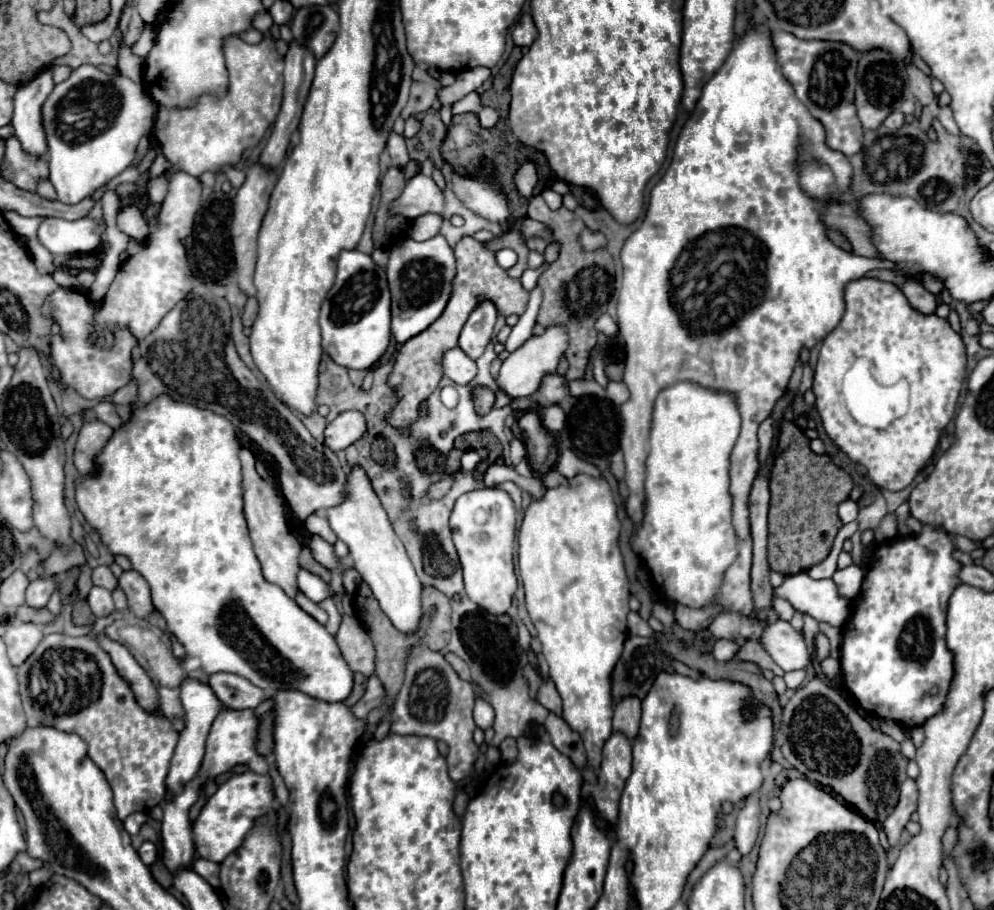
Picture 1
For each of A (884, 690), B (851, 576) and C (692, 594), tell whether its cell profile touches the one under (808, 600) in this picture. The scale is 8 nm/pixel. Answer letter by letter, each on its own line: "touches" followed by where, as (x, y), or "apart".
A: touches (849, 615)
B: touches (839, 593)
C: apart

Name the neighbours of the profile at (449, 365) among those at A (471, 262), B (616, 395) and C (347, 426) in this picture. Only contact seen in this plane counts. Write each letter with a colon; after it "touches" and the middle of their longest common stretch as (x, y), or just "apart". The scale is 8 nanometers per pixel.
A: touches (441, 358)
B: apart
C: apart

